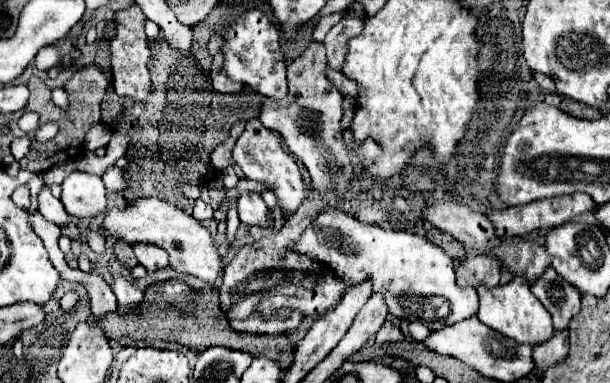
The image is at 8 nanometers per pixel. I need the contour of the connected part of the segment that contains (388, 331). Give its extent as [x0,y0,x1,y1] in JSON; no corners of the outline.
[376,321,404,343]

